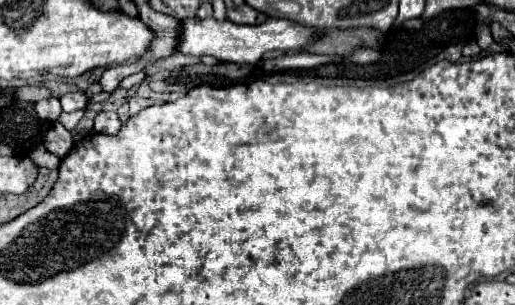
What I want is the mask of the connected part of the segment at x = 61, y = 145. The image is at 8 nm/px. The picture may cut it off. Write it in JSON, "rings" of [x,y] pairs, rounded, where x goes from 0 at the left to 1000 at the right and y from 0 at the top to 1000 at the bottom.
{"rings":[[[105,410],[105,423],[97,423],[89,436],[89,462],[85,462],[89,489],[113,515],[124,515],[140,482],[144,482],[144,449],[136,430],[128,430],[120,410]]]}

